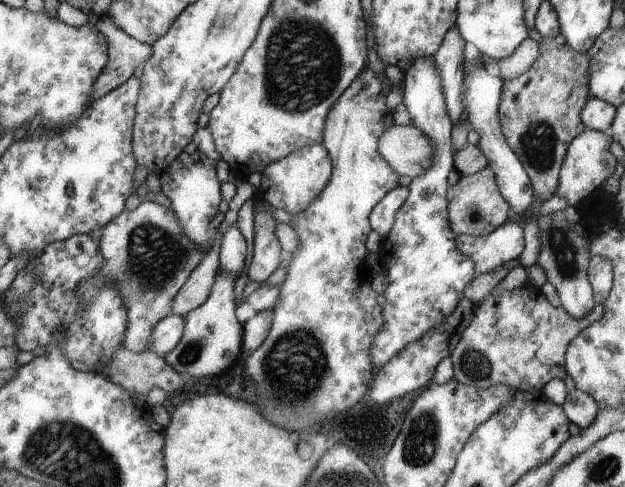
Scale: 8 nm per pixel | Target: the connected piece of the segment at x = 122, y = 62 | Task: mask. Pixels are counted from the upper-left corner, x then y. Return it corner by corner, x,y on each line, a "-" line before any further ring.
95,16
92,22
108,38
109,49
107,67
100,73
92,96
88,97
89,104
123,85
153,53
152,46
125,33
109,16

